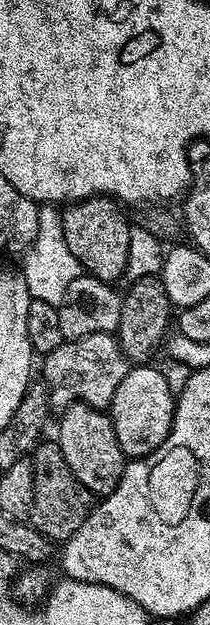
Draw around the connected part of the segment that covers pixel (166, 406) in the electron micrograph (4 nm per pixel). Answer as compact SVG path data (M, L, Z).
M134 366L116 389L109 414L113 419L116 438L126 458L145 457L154 452L172 434L175 395L170 390L164 372L154 366Z

